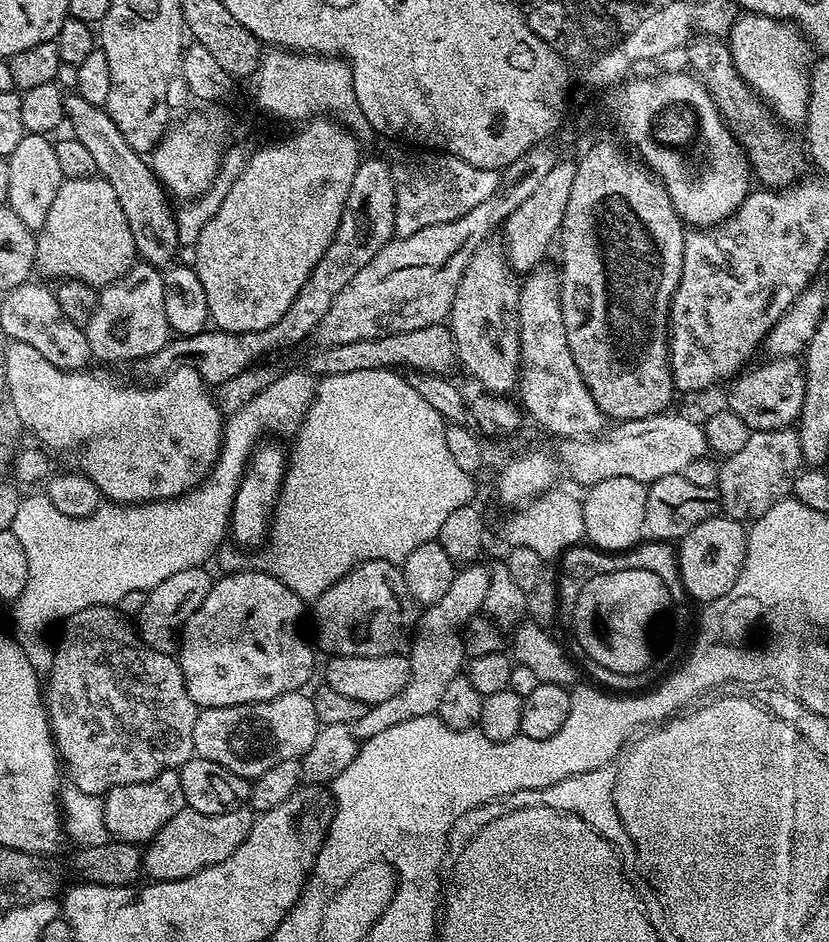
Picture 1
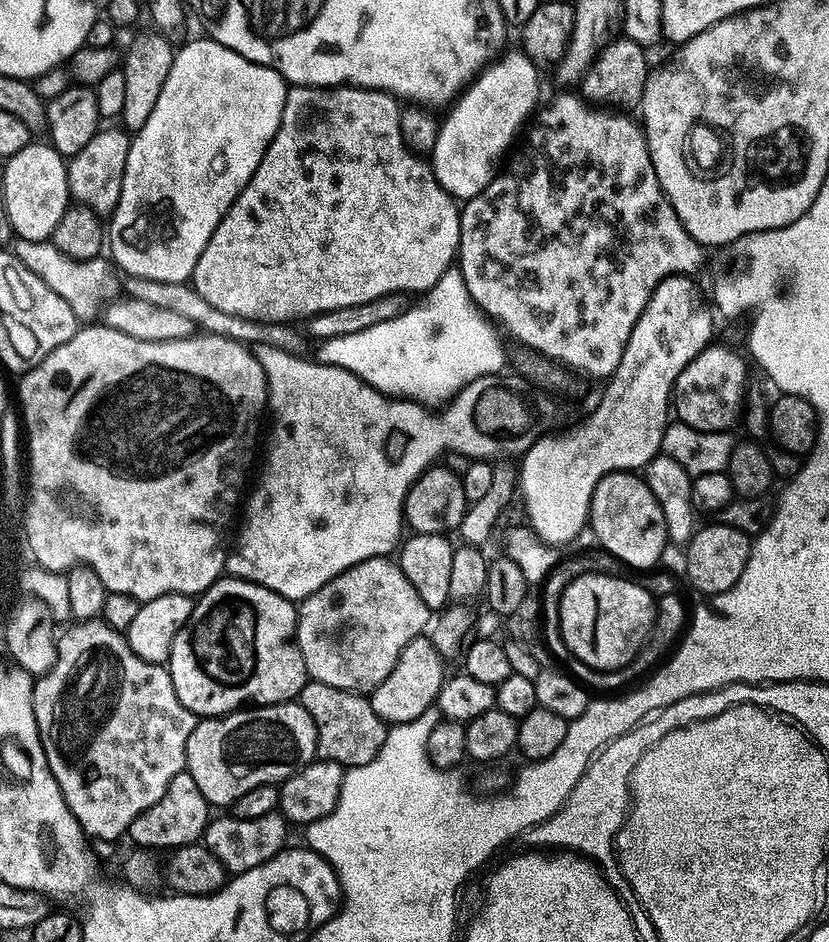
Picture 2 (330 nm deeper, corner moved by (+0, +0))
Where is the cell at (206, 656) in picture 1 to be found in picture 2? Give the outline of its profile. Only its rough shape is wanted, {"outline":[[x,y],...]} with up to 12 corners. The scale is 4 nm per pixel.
{"outline":[[215,580],[166,667],[198,718],[295,701],[298,608]]}

